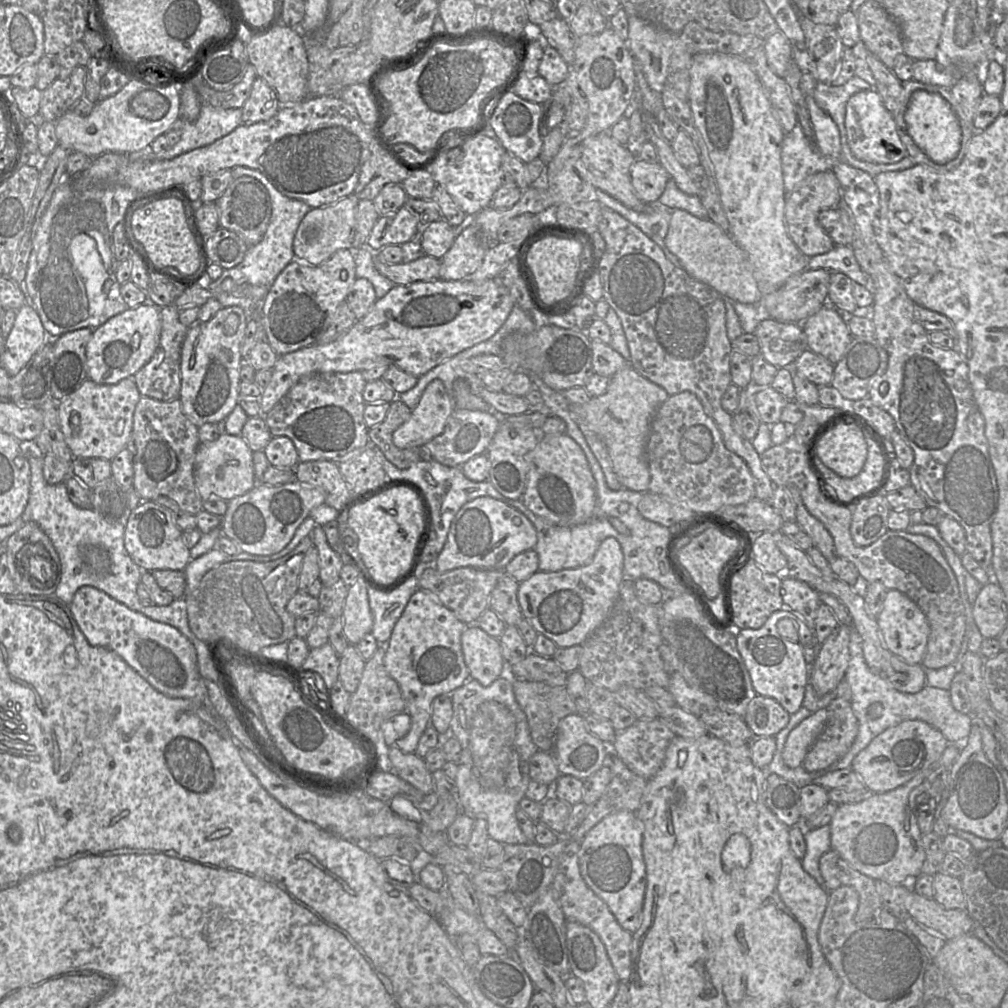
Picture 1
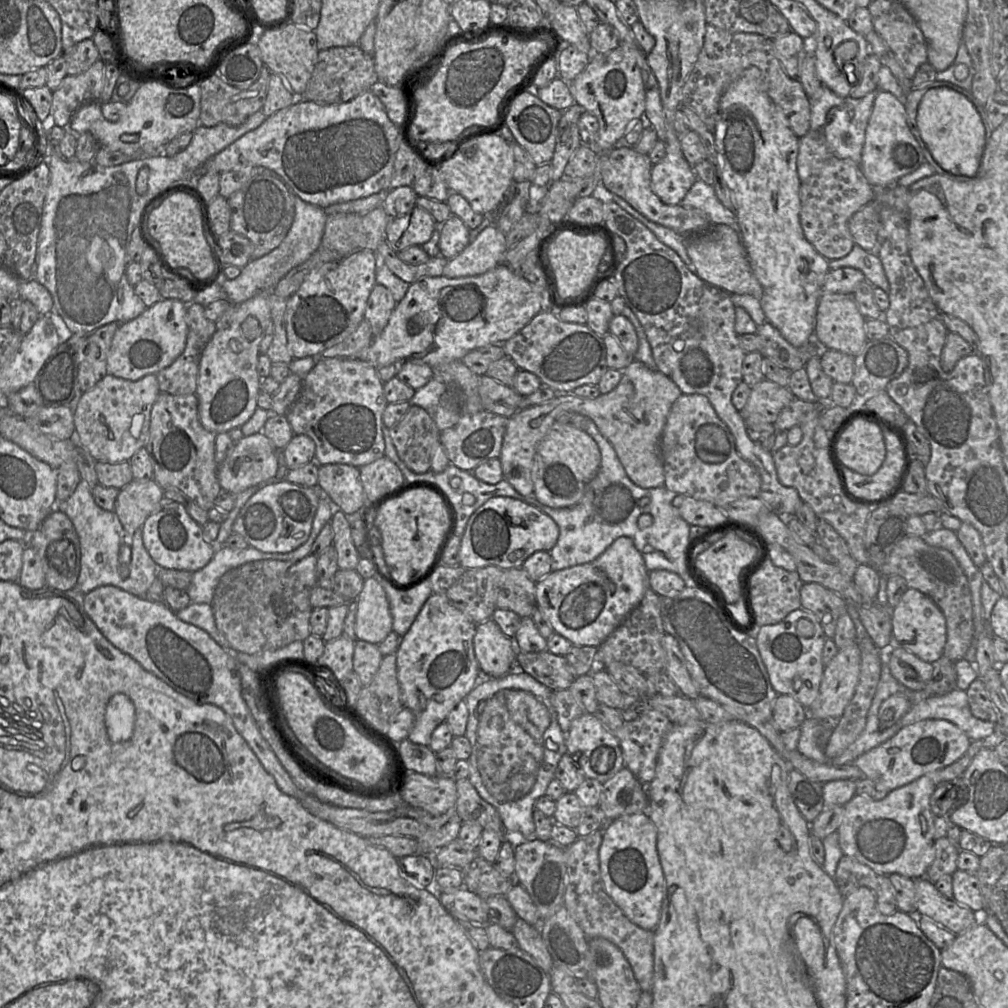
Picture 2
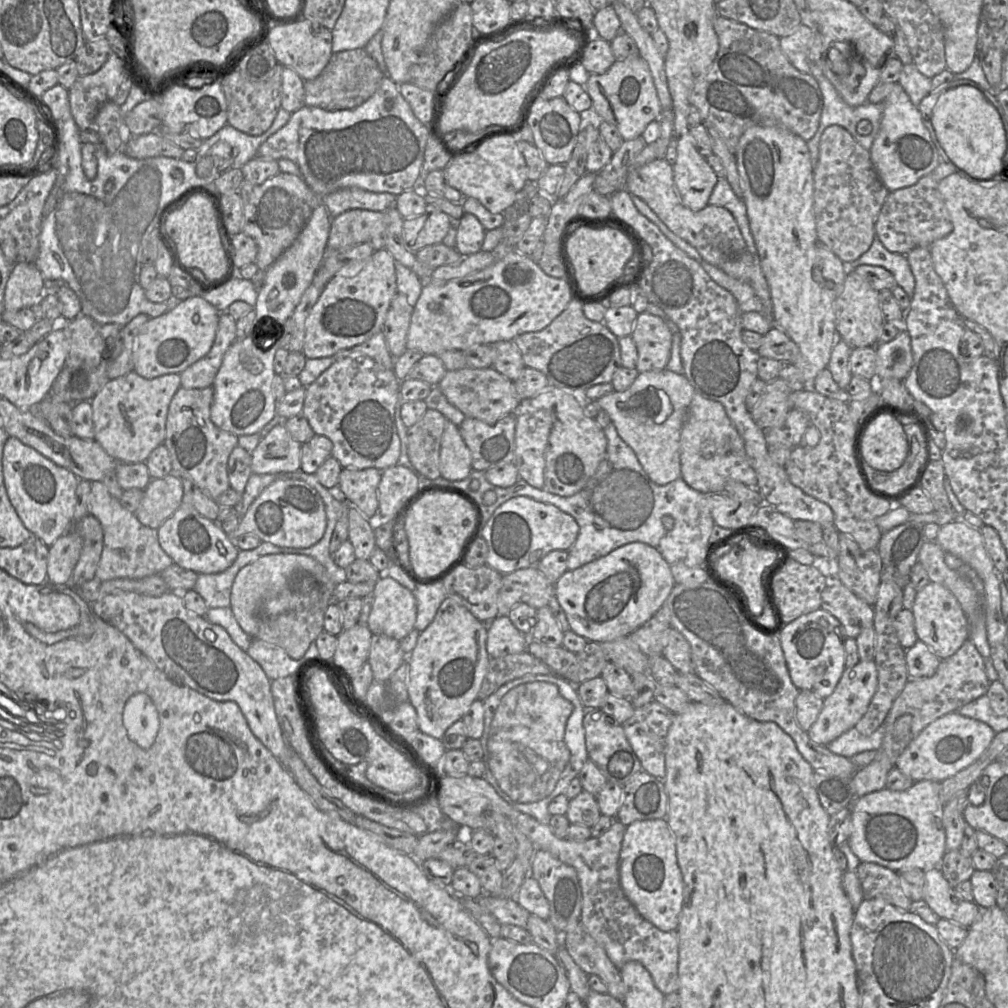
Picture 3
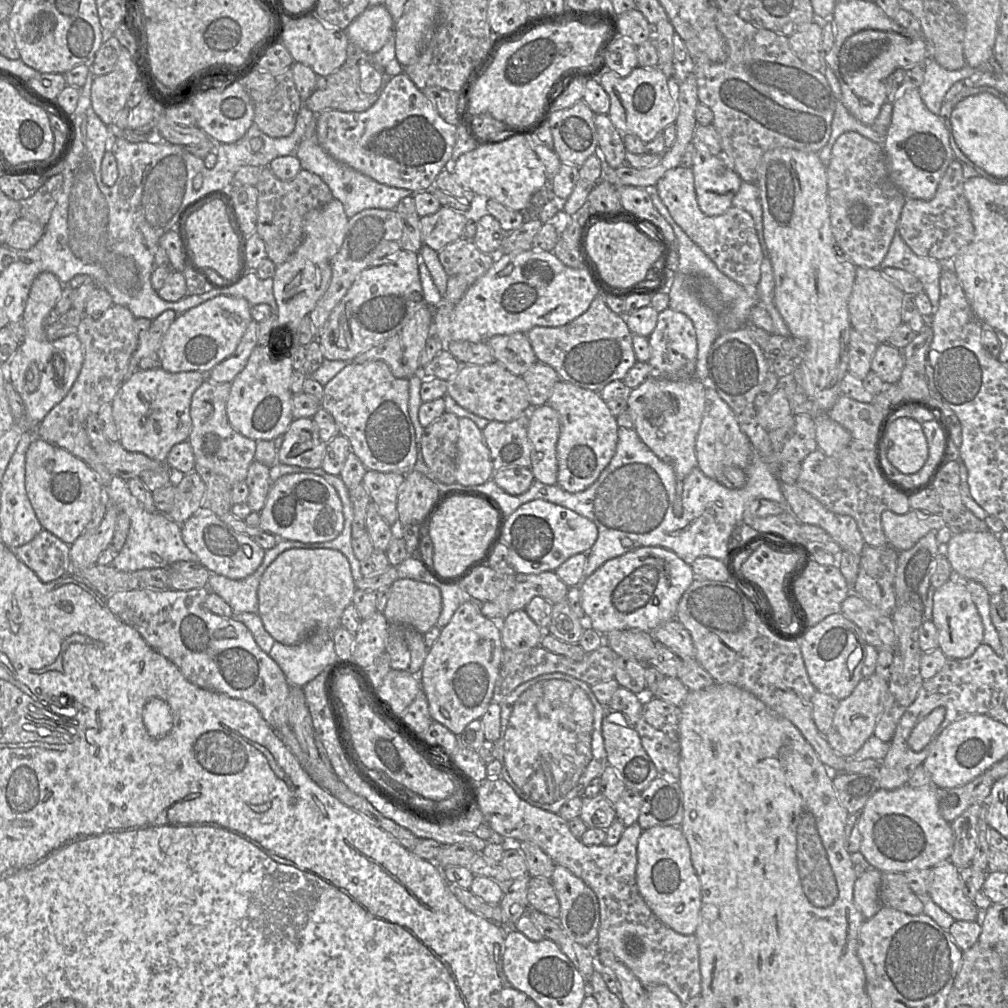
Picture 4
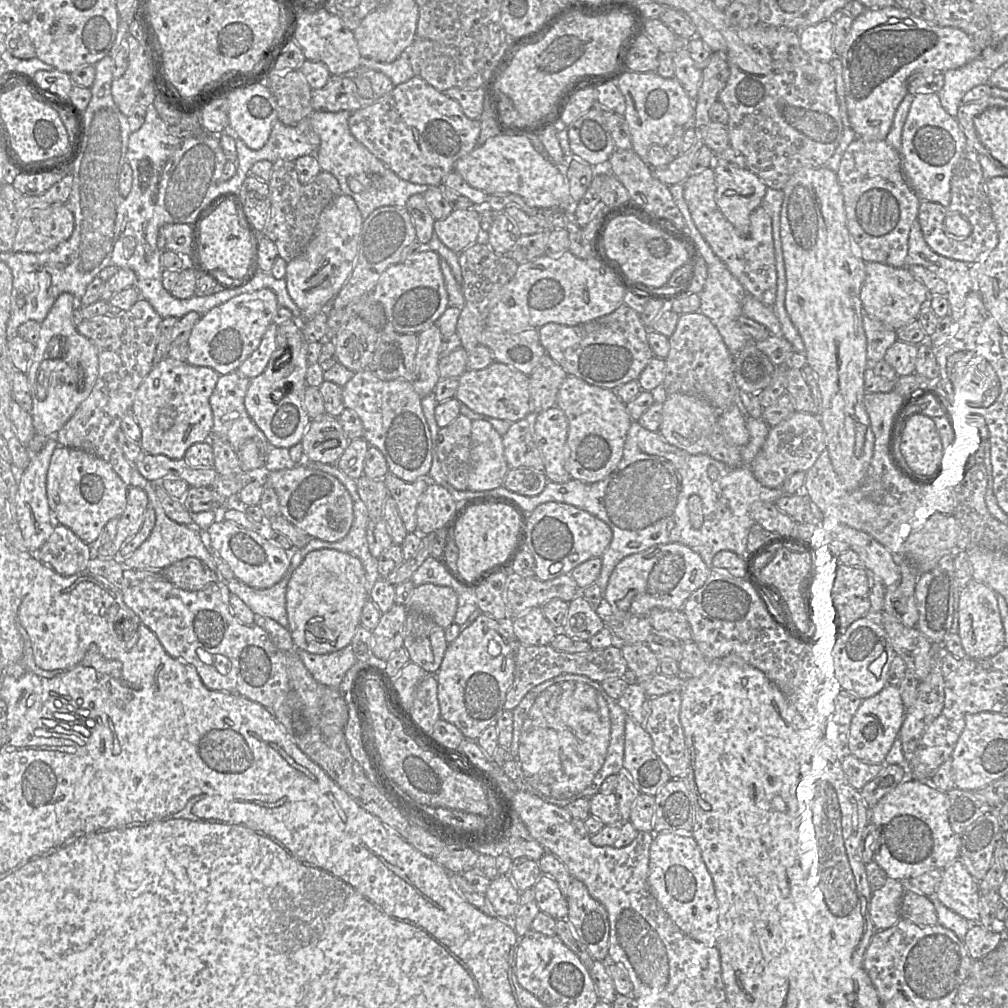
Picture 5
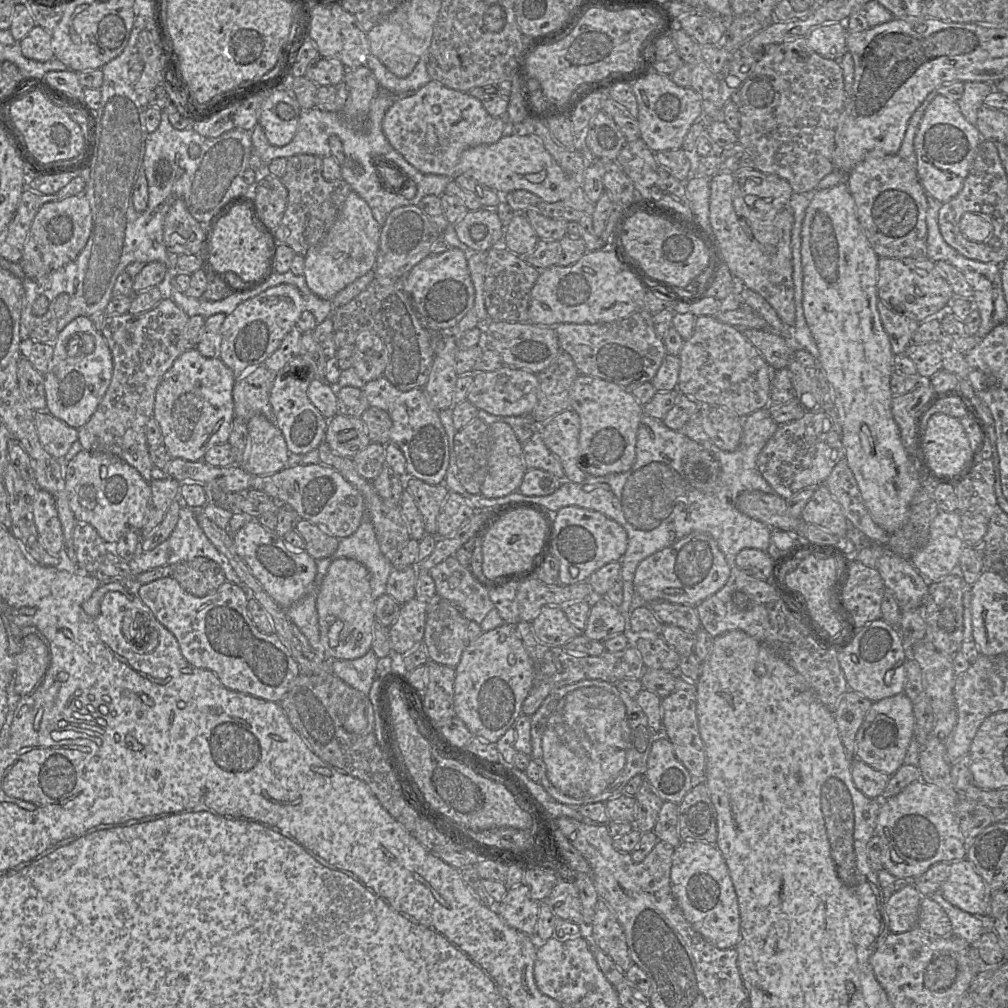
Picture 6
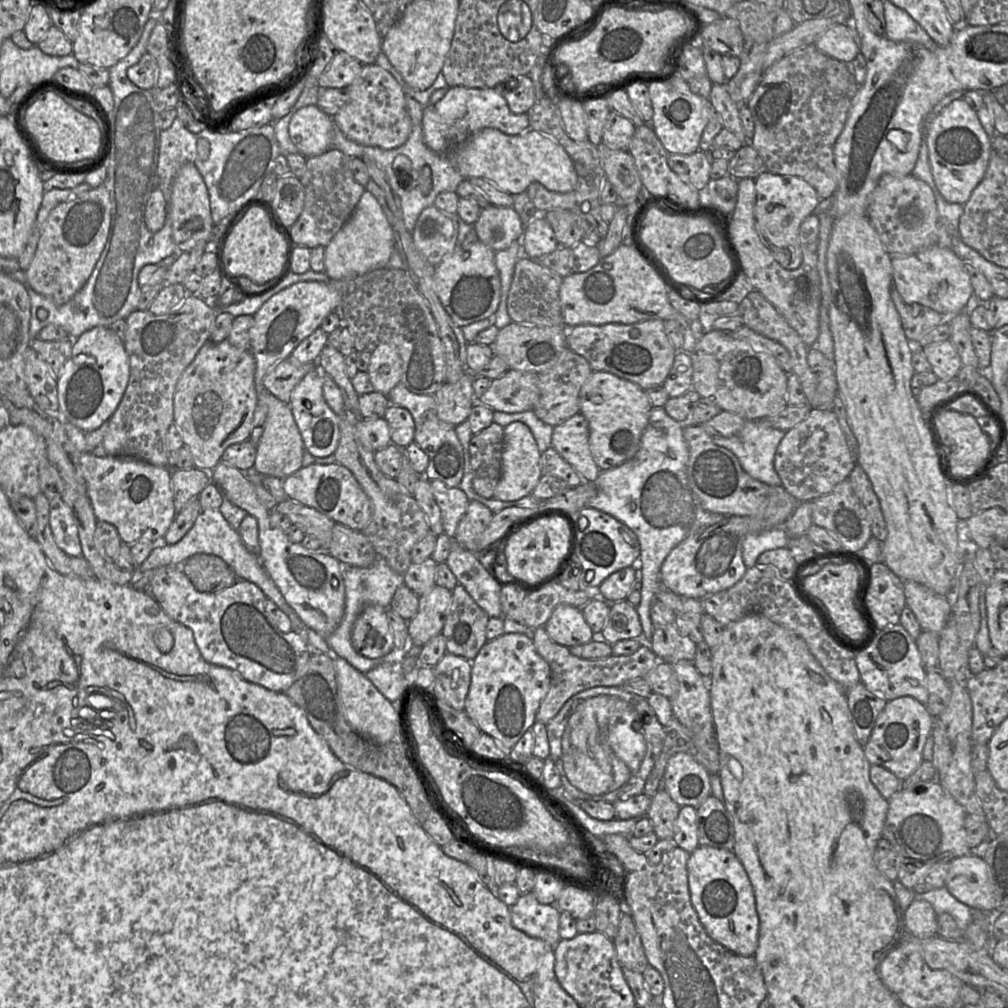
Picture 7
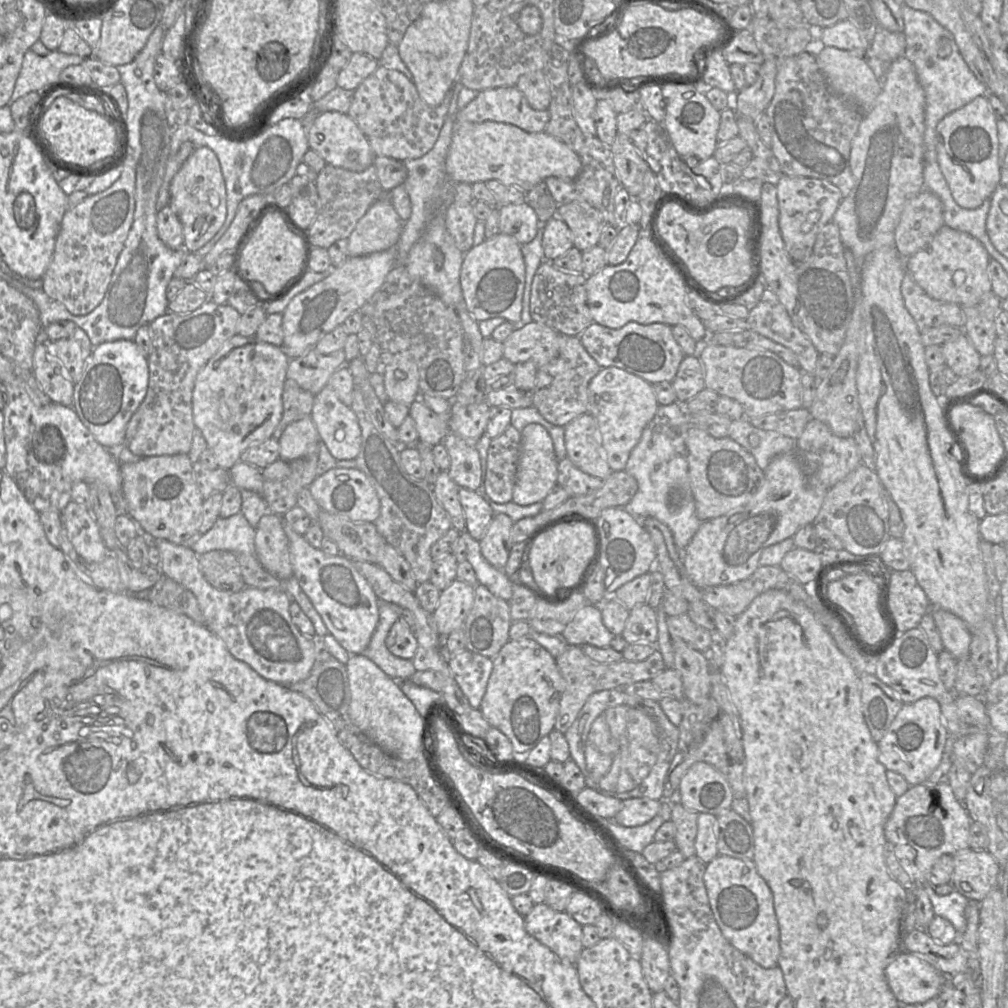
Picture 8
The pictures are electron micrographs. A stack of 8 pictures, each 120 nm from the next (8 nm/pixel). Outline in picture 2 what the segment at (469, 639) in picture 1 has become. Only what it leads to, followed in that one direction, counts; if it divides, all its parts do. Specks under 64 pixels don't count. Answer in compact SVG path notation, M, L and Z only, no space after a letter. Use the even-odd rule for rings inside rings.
M492 619L476 625L473 647L480 671L491 679L509 673L520 652L513 638L504 635Z

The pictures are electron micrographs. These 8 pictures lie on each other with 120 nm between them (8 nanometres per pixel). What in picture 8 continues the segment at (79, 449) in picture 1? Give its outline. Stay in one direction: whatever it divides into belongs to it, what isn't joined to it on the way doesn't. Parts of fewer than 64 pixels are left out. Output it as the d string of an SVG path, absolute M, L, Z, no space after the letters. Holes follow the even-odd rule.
M234 335L197 375L193 421L219 468L229 470L249 446L272 438L283 415L282 394L290 361L280 346L262 342L254 335Z

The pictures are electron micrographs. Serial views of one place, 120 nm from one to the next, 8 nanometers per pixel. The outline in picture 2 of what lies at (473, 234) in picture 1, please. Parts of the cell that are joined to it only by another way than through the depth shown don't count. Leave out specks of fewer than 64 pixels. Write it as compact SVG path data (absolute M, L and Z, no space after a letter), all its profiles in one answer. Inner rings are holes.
M488 226L460 254L447 261L441 276L481 275L502 263L506 250L506 234L495 226Z

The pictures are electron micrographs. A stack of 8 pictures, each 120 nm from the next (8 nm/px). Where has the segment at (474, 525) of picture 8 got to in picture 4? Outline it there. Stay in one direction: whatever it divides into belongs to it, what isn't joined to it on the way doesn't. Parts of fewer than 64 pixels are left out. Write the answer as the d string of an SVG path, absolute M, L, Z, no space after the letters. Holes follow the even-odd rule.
M369 470L361 482L380 516L390 525L398 522L397 498L403 481L401 474Z

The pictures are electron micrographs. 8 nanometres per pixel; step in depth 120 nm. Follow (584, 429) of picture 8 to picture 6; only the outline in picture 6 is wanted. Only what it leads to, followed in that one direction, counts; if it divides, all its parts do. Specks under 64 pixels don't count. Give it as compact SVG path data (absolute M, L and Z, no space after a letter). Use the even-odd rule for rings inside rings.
M567 409L553 416L540 427L540 434L548 449L559 459L564 469L564 480L579 483L588 475L578 466L580 418L578 414Z

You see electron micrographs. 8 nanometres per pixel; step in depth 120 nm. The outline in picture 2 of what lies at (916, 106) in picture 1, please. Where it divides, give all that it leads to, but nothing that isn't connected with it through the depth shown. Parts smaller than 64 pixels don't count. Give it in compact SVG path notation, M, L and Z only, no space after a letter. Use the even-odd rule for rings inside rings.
M933 88L926 91L923 95L917 110L916 115L916 127L918 129L919 135L923 143L925 144L927 150L929 151L930 155L934 159L934 161L940 166L940 168L944 169L945 171L957 175L957 176L964 176L964 177L974 177L976 176L981 158L983 155L983 151L987 141L987 127L986 127L986 113L984 111L984 107L982 107L978 101L971 101L969 100L964 94L950 88Z

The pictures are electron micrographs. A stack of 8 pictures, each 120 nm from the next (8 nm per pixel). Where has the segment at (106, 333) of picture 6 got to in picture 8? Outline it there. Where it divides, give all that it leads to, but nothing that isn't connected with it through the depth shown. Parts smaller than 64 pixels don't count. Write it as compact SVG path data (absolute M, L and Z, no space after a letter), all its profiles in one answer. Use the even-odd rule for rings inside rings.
M206 301L198 309L178 314L167 312L137 331L133 342L143 352L149 367L149 383L142 403L135 411L126 428L125 446L140 457L188 454L193 434L196 430L193 421L192 396L196 377L206 363L234 335L240 313L228 304Z

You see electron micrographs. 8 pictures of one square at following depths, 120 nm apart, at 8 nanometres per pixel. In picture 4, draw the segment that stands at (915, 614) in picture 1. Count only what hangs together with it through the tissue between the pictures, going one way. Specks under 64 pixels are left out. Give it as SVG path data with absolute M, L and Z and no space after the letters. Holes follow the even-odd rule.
M958 578L935 589L930 620L937 629L938 649L948 659L968 658L983 644L984 627L981 616L965 583Z

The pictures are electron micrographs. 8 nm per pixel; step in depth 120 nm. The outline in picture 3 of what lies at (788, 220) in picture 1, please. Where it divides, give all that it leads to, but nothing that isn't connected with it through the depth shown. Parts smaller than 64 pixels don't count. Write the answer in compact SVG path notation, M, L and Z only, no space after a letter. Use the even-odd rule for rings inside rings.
M828 126L820 138L813 180L818 240L843 262L857 260L876 240L875 222L890 193L873 167L869 150L857 143L846 129Z

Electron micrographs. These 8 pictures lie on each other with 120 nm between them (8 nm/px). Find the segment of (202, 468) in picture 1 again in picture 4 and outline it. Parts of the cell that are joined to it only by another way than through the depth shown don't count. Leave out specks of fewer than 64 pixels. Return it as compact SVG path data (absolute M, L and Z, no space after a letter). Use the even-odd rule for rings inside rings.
M312 417L294 419L280 438L278 461L280 464L318 468L326 449L327 443L320 439Z

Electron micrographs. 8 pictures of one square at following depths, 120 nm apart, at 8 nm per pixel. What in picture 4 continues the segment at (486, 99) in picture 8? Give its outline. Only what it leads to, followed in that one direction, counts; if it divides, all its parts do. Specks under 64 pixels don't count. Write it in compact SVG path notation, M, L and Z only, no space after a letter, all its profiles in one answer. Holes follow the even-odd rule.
M403 72L389 78L378 100L366 111L316 114L316 134L320 146L337 161L379 183L420 192L430 189L442 170L451 172L457 126L445 121Z

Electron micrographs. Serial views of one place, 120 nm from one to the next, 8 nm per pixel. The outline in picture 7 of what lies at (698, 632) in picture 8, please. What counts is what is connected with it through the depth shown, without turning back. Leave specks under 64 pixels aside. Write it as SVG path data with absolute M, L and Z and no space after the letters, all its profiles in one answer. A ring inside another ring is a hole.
M674 623L655 627L648 646L658 660L669 664L680 660L692 661L697 649L697 644L681 635Z

